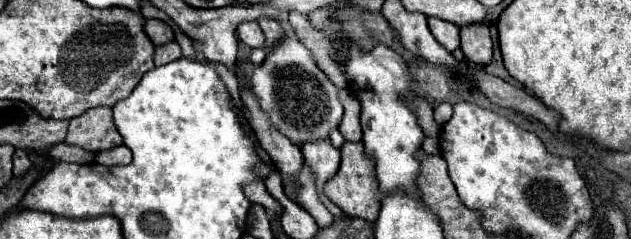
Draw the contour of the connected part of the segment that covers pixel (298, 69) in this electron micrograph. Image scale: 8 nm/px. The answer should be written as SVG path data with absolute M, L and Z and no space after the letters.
M276 18L282 28L282 36L268 46L264 62L252 72L250 86L258 98L260 108L268 114L268 120L280 134L290 138L296 146L306 142L328 140L332 128L338 128L344 108L338 100L340 88L318 68L312 52L296 38L290 22Z

